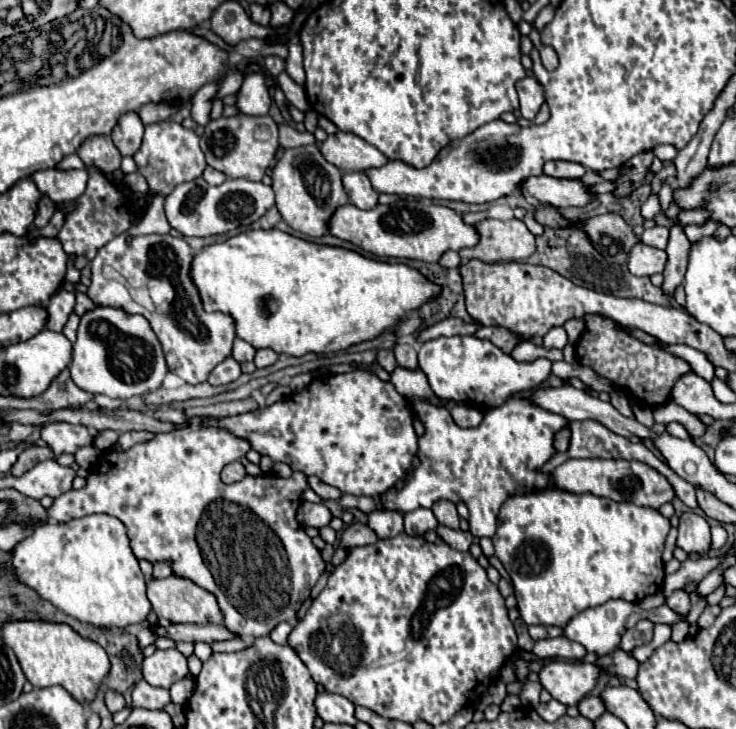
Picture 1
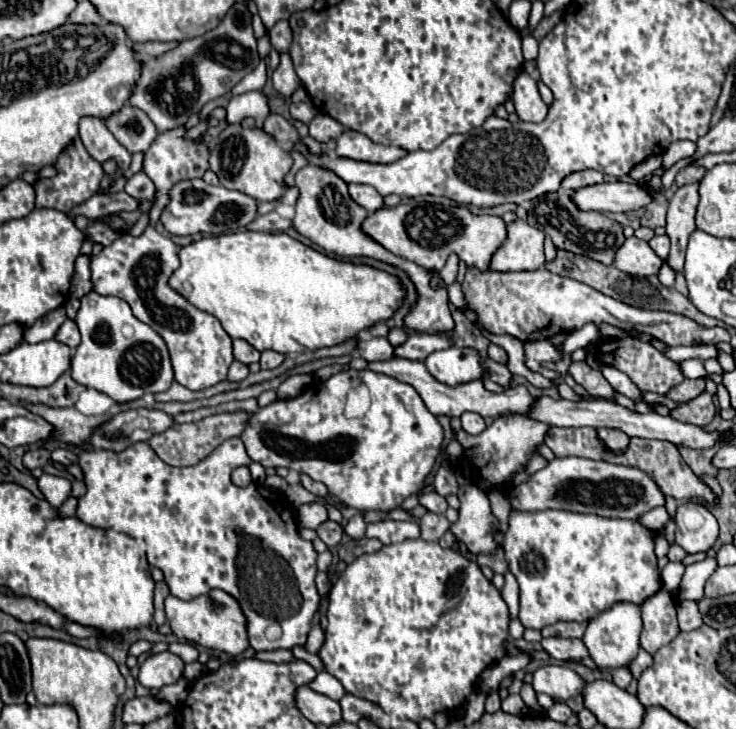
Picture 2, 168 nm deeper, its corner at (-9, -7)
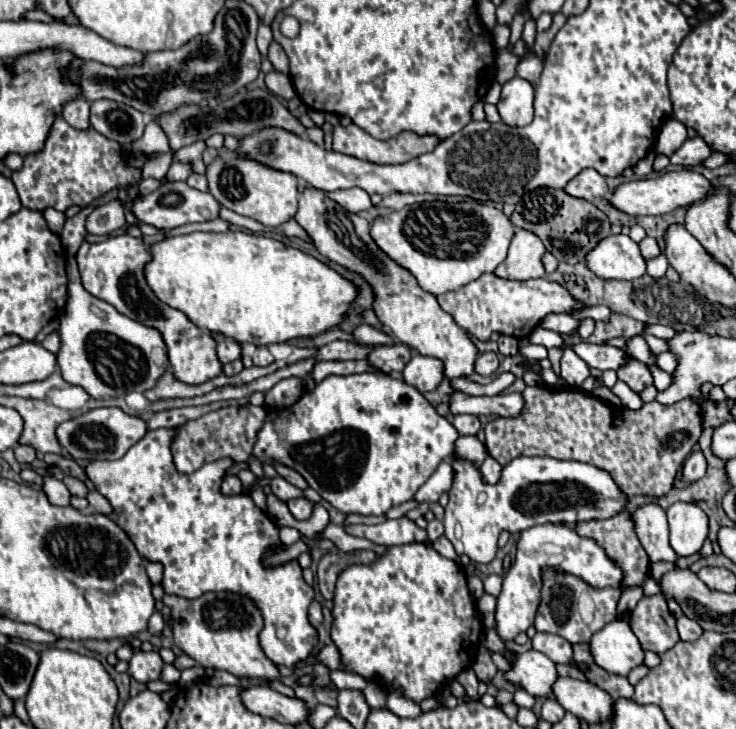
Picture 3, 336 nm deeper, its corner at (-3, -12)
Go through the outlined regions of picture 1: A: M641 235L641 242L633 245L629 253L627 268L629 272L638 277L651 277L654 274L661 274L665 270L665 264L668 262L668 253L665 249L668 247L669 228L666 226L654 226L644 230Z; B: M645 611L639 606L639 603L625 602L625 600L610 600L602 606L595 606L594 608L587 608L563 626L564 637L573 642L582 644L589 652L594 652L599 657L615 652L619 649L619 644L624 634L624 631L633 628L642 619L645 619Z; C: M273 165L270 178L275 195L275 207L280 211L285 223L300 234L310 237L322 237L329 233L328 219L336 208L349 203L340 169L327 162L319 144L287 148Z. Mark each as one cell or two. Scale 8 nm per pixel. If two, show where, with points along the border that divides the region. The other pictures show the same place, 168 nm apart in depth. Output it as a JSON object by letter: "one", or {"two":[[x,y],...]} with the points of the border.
{"A":{"two":[[641,241],[647,245],[664,250]]},"B":"one","C":"one"}

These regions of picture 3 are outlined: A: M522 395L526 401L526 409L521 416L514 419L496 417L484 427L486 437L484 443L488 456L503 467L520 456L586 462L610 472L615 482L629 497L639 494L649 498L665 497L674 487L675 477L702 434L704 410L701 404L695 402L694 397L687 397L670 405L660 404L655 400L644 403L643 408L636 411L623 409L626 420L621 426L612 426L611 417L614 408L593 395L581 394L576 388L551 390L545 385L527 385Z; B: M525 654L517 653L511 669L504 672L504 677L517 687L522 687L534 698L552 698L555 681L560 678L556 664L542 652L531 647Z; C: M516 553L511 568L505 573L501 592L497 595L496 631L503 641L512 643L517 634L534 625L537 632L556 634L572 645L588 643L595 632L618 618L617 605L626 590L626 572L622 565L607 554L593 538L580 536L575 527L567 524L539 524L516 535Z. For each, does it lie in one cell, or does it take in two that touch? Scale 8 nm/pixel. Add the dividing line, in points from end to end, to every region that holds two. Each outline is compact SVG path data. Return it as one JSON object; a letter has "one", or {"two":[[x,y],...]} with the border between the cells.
{"A":"one","B":"one","C":{"two":[[620,591],[614,587],[595,588],[572,574],[548,569],[542,576],[534,624]]}}

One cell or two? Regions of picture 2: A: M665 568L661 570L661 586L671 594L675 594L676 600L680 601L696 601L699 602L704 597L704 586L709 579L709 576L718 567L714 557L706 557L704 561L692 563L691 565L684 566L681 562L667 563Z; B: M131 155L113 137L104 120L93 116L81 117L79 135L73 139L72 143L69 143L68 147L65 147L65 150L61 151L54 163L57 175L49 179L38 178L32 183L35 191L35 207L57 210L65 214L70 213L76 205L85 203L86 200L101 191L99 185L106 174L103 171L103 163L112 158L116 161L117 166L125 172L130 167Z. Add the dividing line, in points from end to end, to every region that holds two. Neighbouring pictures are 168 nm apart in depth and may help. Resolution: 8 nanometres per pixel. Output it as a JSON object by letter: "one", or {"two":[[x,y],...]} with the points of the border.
{"A":{"two":[[685,566],[680,580],[675,593]]},"B":{"two":[[78,135],[85,149],[101,164]]}}

